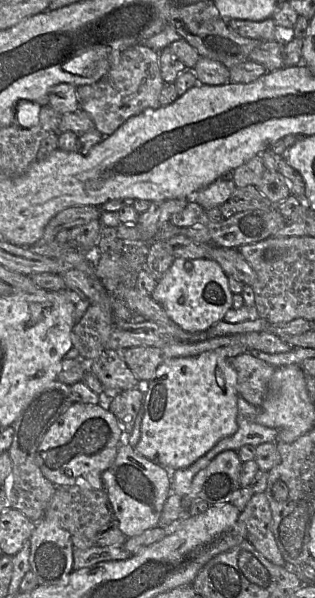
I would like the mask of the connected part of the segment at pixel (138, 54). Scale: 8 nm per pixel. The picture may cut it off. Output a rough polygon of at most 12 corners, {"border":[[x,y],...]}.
{"border":[[122,51],[99,81],[78,86],[80,110],[108,137],[159,108],[159,52]]}

